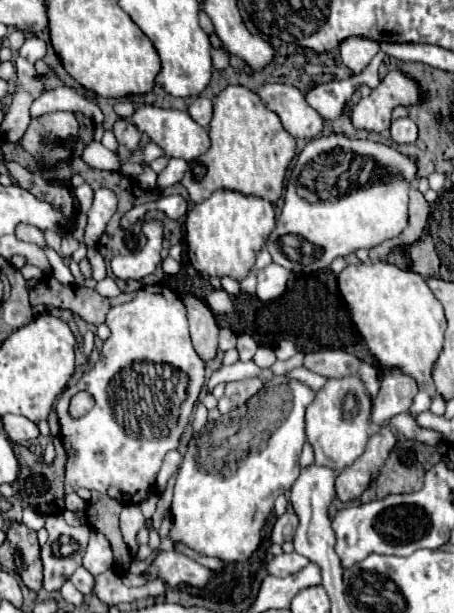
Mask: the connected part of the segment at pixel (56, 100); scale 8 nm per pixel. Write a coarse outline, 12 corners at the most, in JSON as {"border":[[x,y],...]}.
{"border":[[69,87],[45,91],[31,105],[33,117],[53,111],[81,113],[103,123],[99,105]]}

